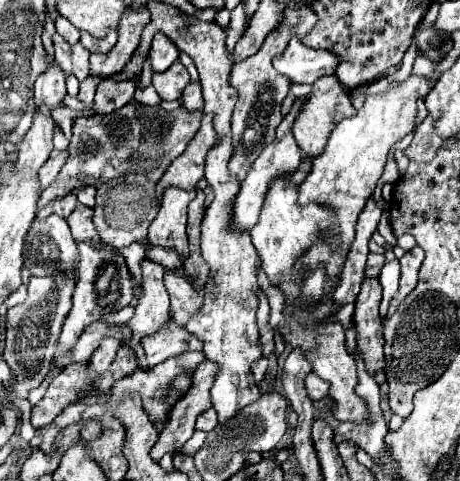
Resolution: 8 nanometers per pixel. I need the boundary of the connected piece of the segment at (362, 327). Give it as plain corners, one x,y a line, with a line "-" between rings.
365,277
361,285
361,293
355,301
353,323
357,329
357,349
361,351
367,371
381,385
385,381
385,361
383,361
383,339
381,339
381,303
383,287
379,277

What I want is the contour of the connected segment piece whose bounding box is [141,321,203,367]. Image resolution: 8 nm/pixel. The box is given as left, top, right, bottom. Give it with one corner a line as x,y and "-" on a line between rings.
175,321
163,325
157,333
143,337
141,345
143,345
149,367
155,367
163,363
165,359
181,355
185,351
203,349
203,343
193,333
189,333
185,327
175,325

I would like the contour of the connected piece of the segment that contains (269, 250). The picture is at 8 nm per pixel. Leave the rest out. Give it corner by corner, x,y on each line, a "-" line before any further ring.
289,175
275,177
275,181
271,181
269,185
259,221
255,229
251,229
251,239
259,253
261,267
275,287
279,287
281,279
291,277
291,273
295,273
295,263
299,261
299,257
303,257
303,253
307,253
315,245
319,235
323,235
323,241
331,247
331,251
341,251
341,237
337,233
339,223
335,211
329,209
329,205
299,205
297,189
299,185
291,183

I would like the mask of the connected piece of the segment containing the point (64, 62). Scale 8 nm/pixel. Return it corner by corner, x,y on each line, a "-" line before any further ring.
55,33
53,35
53,49
55,49
55,59
59,61
65,77
69,77
71,75
71,45
59,33

